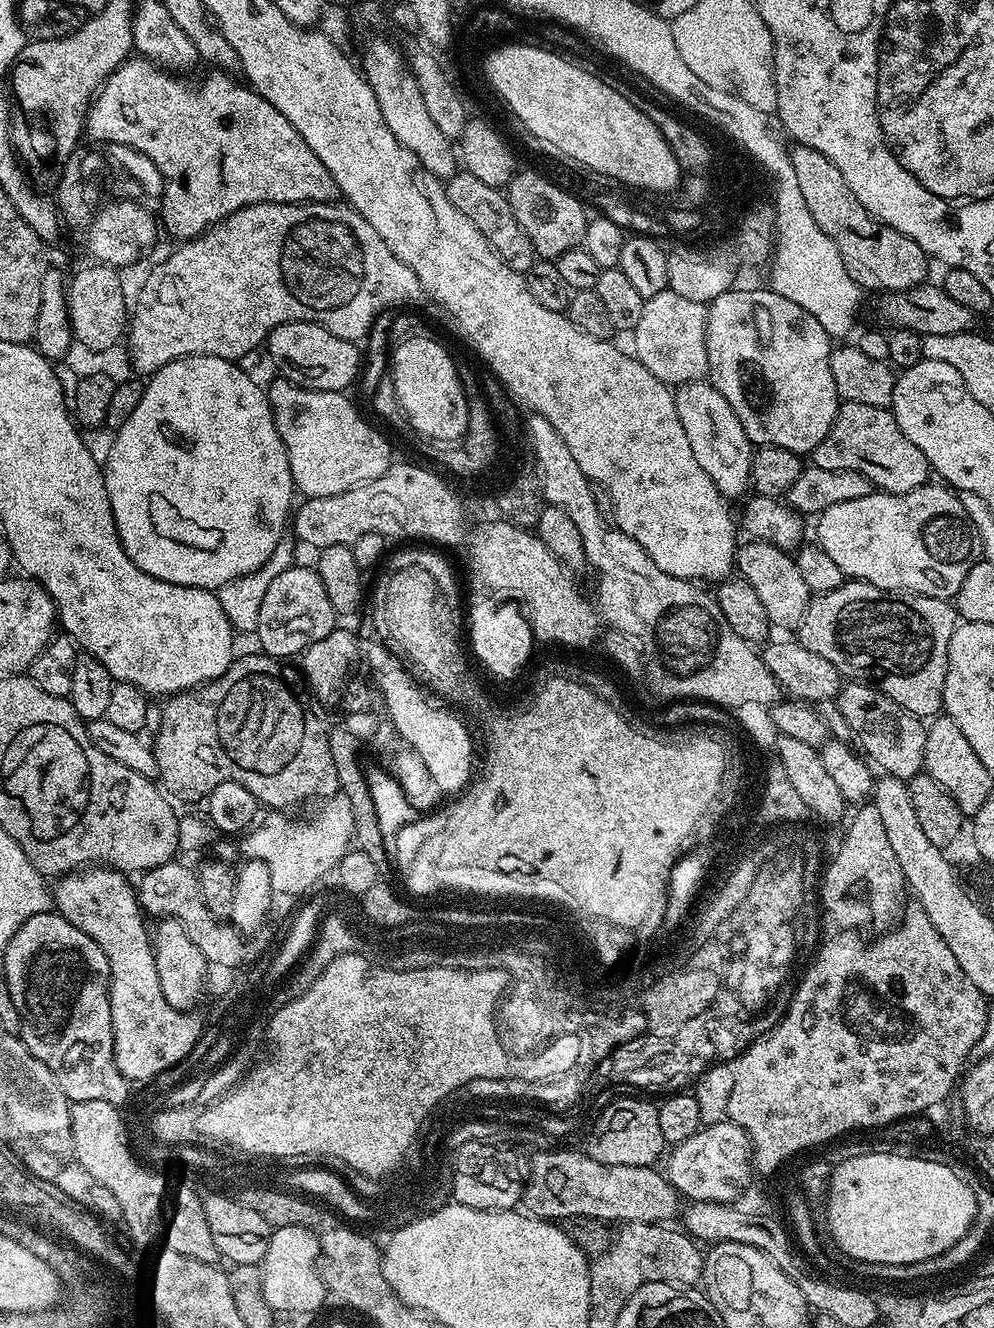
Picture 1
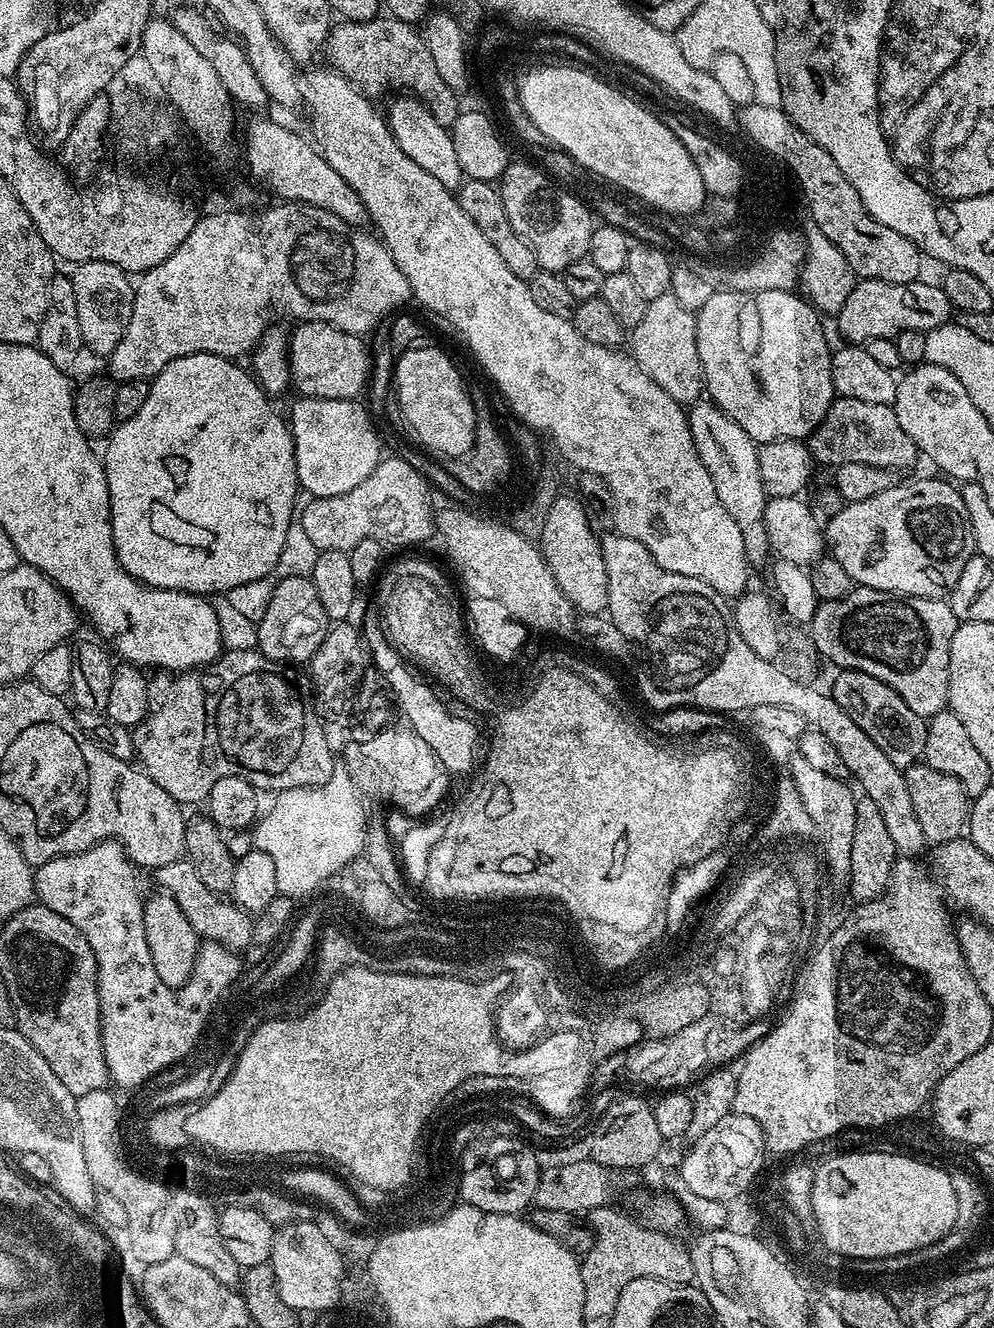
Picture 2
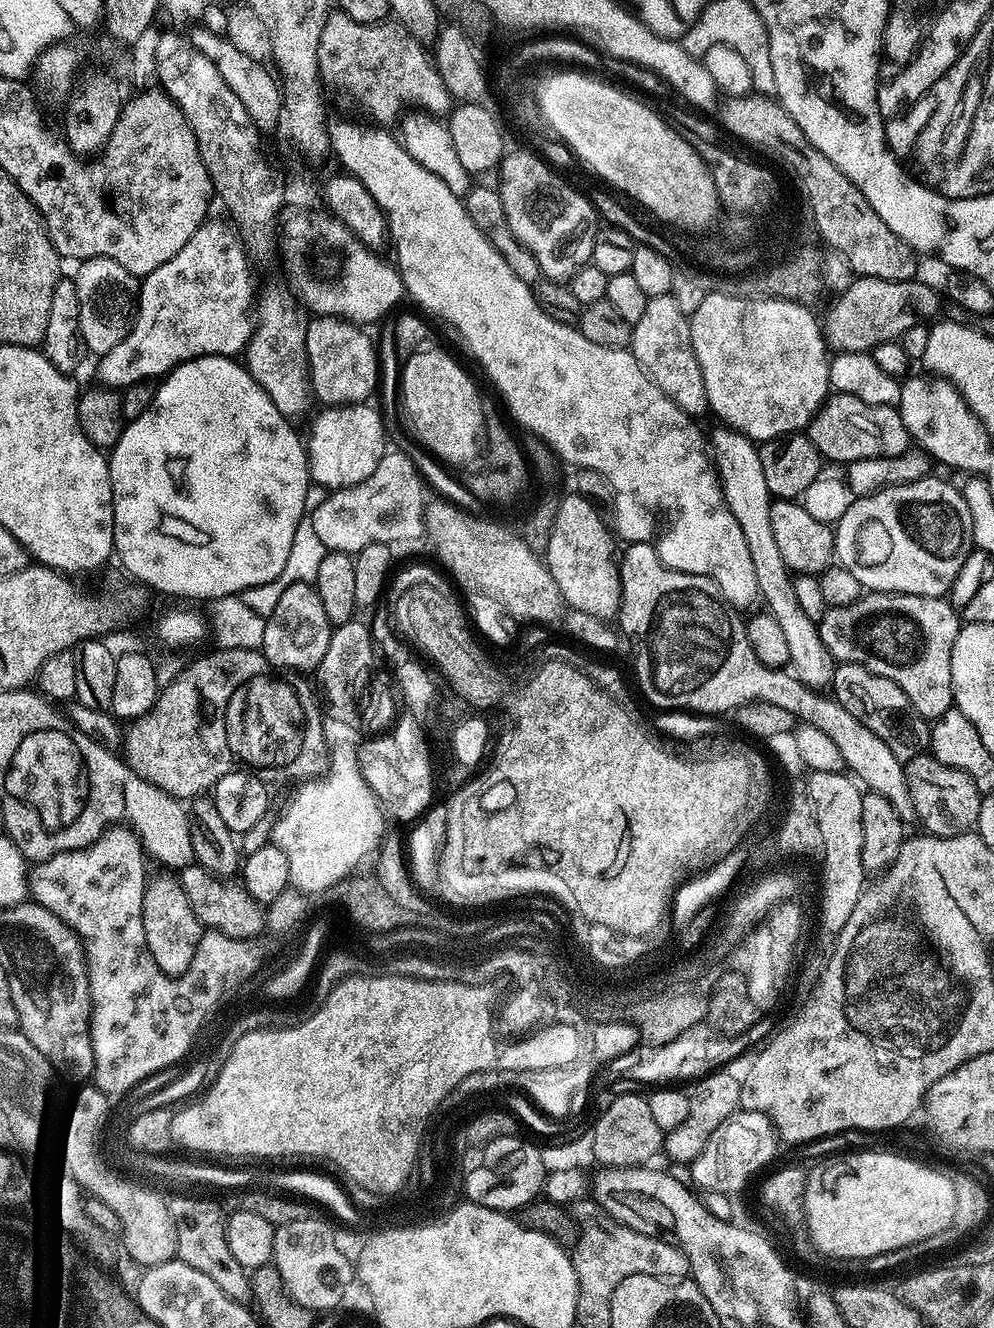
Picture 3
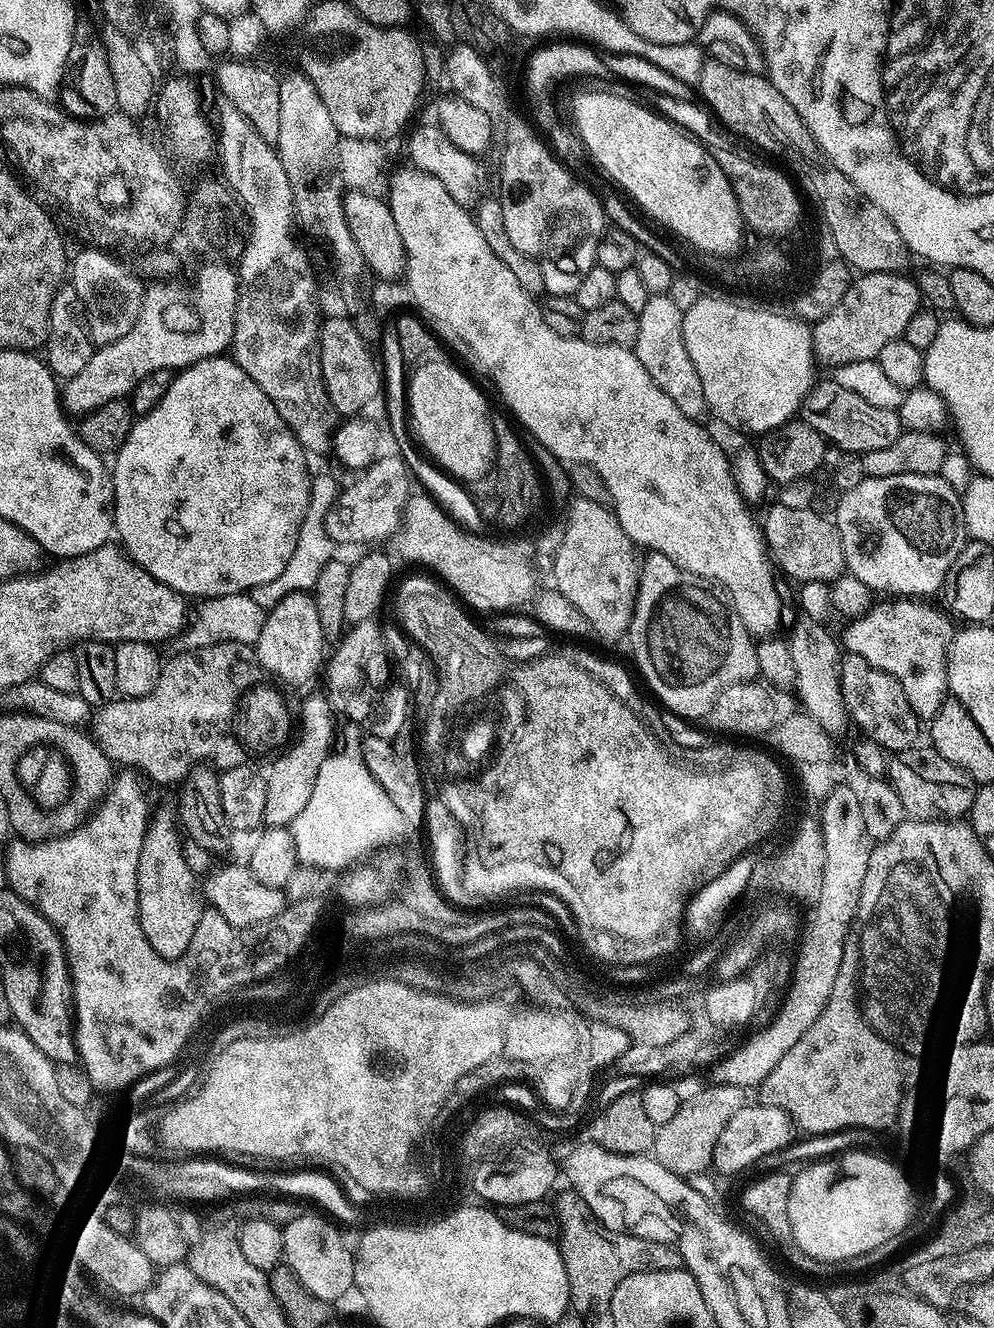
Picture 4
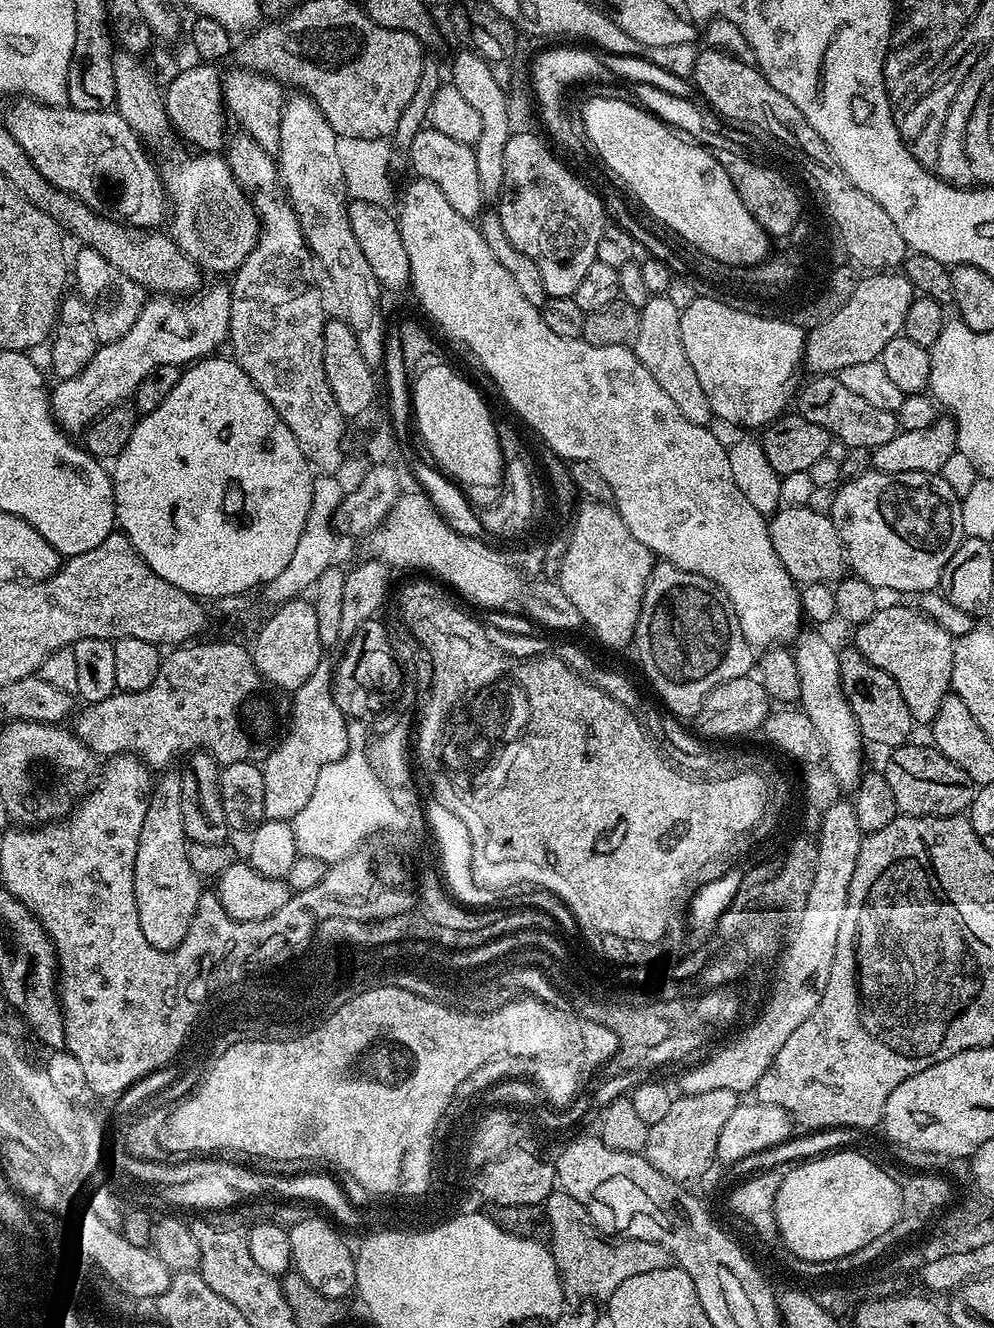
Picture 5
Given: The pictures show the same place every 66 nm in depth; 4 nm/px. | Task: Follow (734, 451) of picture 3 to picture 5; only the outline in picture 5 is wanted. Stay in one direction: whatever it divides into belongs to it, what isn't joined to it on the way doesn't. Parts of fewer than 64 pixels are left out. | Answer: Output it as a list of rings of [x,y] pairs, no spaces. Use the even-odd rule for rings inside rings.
[[[808,630],[801,631],[798,639],[794,644],[794,655],[796,661],[798,662],[798,678],[800,679],[800,698],[798,701],[799,707],[808,715],[814,722],[814,726],[818,726],[818,734],[822,734],[822,742],[824,743],[824,760],[826,761],[826,765],[828,764],[827,771],[831,773],[832,776],[835,777],[836,782],[839,787],[844,790],[852,790],[855,789],[856,785],[860,783],[860,777],[862,775],[862,769],[865,767],[864,764],[864,752],[860,749],[860,744],[862,745],[862,737],[860,734],[860,726],[856,723],[856,719],[854,718],[854,714],[850,710],[850,706],[848,705],[848,699],[844,697],[844,691],[842,690],[842,682],[840,681],[840,654],[837,648],[837,645],[832,645],[830,641],[827,640],[826,637],[823,636],[823,631],[820,630],[812,630],[816,632],[808,632]]]

